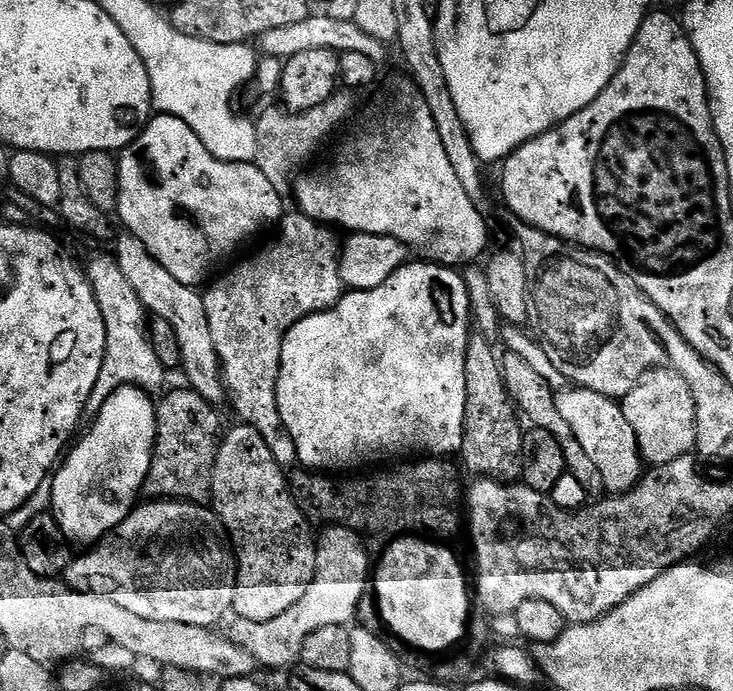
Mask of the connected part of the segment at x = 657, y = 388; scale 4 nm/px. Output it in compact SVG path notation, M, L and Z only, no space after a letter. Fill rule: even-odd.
M667 366L651 368L642 378L638 378L638 386L630 390L622 401L626 414L626 422L634 430L634 438L638 438L640 455L648 466L674 462L678 458L689 455L696 447L696 407L694 394L690 386L686 386L686 378Z

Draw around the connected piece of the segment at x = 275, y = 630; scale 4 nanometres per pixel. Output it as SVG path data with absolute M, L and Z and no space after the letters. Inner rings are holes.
M328 526L323 531L316 540L316 576L310 586L306 586L306 594L302 594L286 614L278 614L278 618L270 618L270 622L237 619L230 631L231 639L246 649L261 669L291 669L299 661L302 646L314 630L322 630L322 626L351 625L357 619L361 604L365 603L370 588L370 553L365 541L351 528Z

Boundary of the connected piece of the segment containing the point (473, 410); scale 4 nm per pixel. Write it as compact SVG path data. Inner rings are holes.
M479 332L473 333L467 344L466 354L466 416L463 444L459 450L461 465L470 475L515 483L520 477L521 448L524 428L520 426L519 413L512 404L504 386L503 369L494 354L491 341Z

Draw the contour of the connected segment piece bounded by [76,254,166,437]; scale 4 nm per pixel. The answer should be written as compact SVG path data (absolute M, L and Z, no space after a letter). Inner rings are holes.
M115 255L94 257L86 264L86 271L94 298L98 302L98 310L102 310L102 322L106 322L106 354L102 358L98 382L94 382L94 390L90 390L90 398L86 398L82 418L78 418L77 437L85 436L92 429L92 424L98 418L102 406L106 406L106 398L110 398L110 394L119 388L142 388L149 394L156 394L165 387L166 376L166 369L162 362L158 362L158 354L154 354L154 346L148 337L149 317L144 303L138 294L134 294L134 286L126 282L126 274L122 274L122 266L118 266Z

